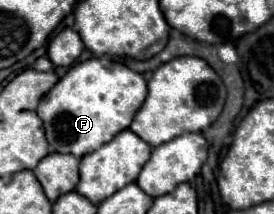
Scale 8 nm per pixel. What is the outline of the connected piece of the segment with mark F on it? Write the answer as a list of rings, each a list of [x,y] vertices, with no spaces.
[[[90,58],[74,64],[64,78],[40,100],[38,116],[44,122],[50,150],[82,158],[110,142],[132,124],[134,114],[146,100],[146,80],[142,74],[110,58]]]

